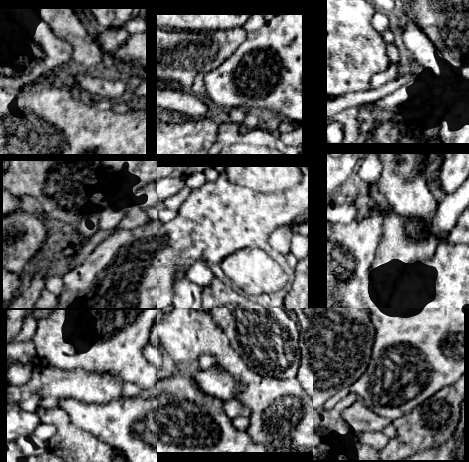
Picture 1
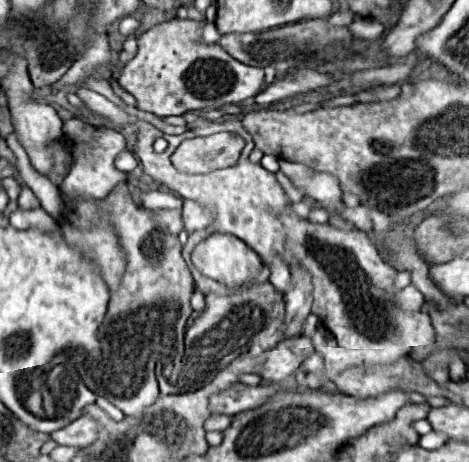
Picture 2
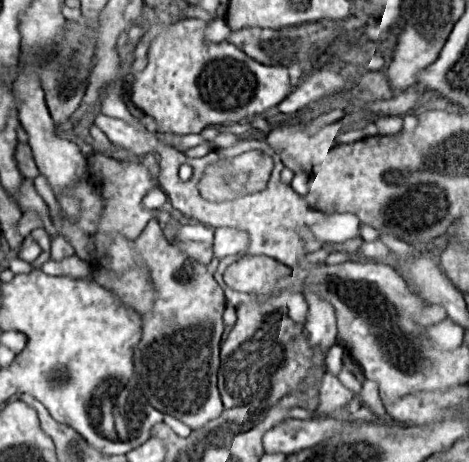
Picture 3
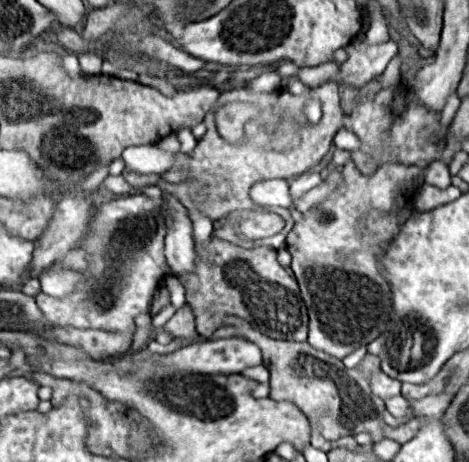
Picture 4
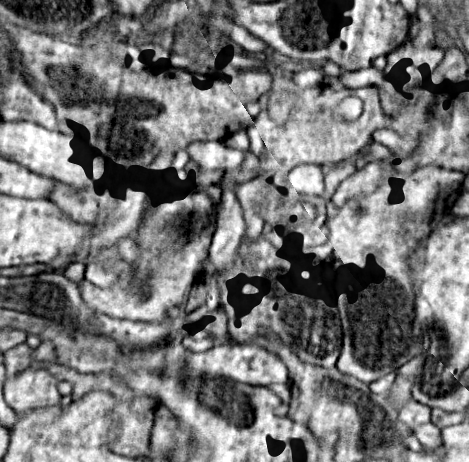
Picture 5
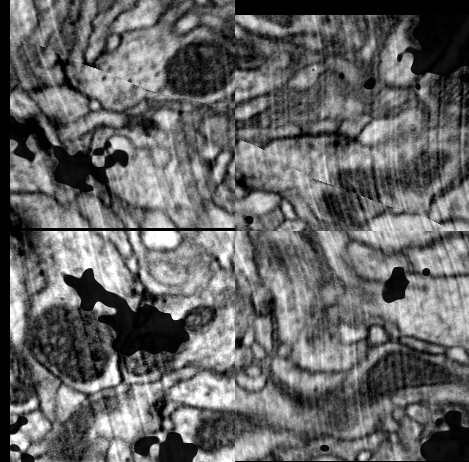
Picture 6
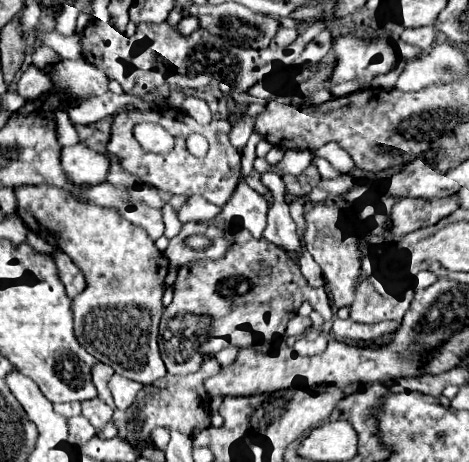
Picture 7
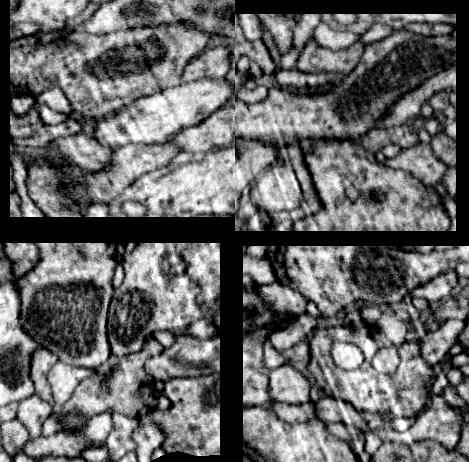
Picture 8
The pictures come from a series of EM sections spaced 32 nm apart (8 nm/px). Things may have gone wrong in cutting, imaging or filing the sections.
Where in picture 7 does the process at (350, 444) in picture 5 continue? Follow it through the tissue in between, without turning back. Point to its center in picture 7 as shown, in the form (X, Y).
(179, 402)

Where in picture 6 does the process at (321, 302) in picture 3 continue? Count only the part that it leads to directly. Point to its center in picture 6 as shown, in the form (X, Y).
(239, 259)

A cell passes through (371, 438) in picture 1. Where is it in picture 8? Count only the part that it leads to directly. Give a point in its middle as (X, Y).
(13, 438)

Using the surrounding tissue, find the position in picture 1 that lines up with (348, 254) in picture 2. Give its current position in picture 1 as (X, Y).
(126, 247)

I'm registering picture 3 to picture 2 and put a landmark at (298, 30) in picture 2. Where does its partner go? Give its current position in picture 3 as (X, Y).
(320, 29)

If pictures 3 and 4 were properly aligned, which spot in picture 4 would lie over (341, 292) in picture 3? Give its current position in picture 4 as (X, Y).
(153, 225)

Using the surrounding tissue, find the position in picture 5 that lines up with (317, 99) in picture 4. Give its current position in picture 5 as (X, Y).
(356, 98)

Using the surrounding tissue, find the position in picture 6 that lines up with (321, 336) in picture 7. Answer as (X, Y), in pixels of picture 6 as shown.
(260, 372)

